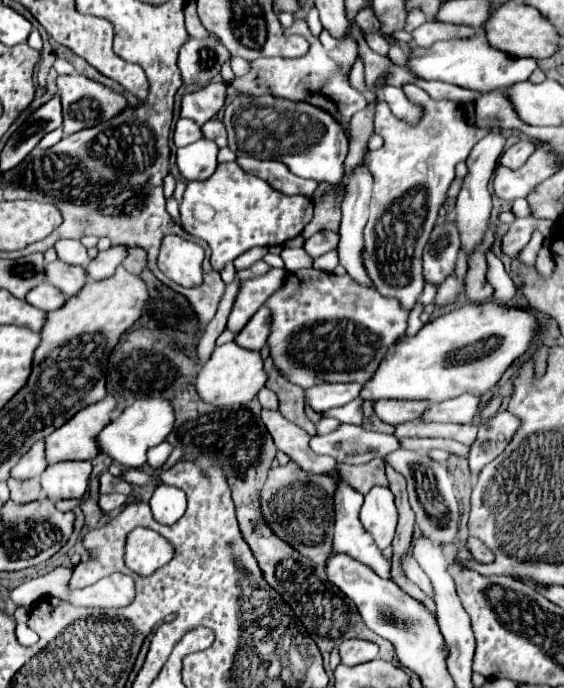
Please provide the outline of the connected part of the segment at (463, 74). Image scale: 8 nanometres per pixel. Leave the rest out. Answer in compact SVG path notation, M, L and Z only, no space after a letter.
M482 33L470 37L470 39L450 39L450 41L438 41L432 47L410 47L406 51L408 71L414 73L414 77L424 81L444 81L452 83L464 89L474 89L480 93L490 93L496 89L506 89L518 81L526 81L532 71L536 69L534 59L518 59L510 57L498 49L492 49Z

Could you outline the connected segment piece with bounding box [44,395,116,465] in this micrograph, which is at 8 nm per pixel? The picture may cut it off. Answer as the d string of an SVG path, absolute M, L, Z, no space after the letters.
M106 395L96 405L84 407L68 425L56 429L56 433L44 439L46 461L72 461L72 459L94 459L98 455L94 437L110 421L110 411L116 407L116 399Z

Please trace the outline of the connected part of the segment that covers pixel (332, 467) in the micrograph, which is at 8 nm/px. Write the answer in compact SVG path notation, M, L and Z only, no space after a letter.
M262 409L262 421L272 435L278 451L286 453L300 469L308 475L336 475L338 461L332 457L320 457L310 447L310 435L302 431L298 425L290 423L280 415L280 411L266 411Z

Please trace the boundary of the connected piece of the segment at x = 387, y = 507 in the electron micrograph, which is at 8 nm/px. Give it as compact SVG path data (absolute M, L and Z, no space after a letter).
M372 487L364 497L364 505L360 509L360 523L372 535L376 547L384 551L390 547L396 531L398 511L394 505L394 495L388 487Z

